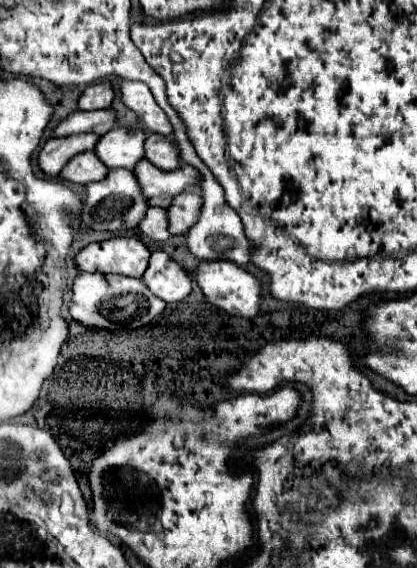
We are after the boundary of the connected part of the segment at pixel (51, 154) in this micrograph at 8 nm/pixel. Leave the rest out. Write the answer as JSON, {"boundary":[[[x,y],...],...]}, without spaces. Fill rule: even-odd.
{"boundary":[[[94,133],[70,135],[62,139],[48,139],[38,153],[38,167],[42,169],[42,173],[54,179],[74,155],[92,149],[96,145],[96,139],[98,135]]]}

